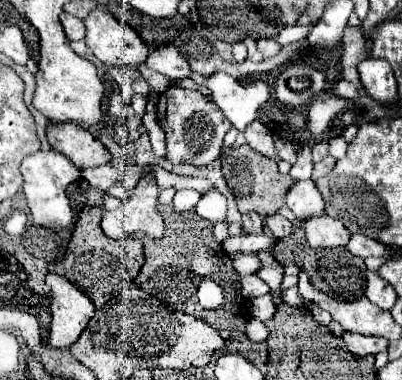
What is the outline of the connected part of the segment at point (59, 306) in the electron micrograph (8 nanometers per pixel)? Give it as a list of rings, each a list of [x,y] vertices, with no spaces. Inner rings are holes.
[[[47,275],[47,285],[51,287],[51,347],[71,347],[81,331],[87,327],[95,313],[93,301],[81,293],[69,279],[61,275]]]

